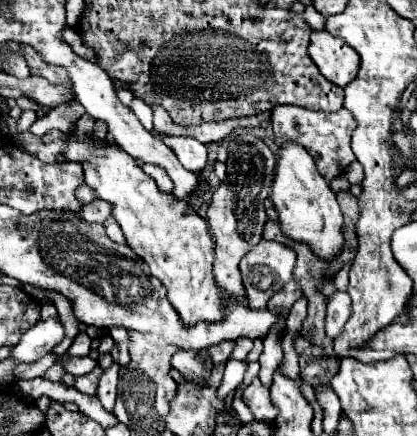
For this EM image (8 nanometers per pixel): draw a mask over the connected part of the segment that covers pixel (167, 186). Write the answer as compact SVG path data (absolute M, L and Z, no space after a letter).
M145 164L145 166L143 166L143 172L149 174L149 176L157 182L159 190L163 190L163 192L173 192L173 182L171 182L171 178L165 174L165 170L159 170L157 166Z

